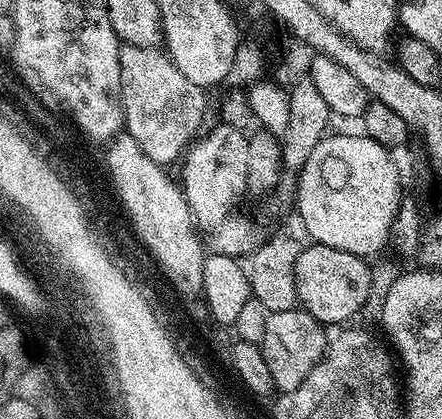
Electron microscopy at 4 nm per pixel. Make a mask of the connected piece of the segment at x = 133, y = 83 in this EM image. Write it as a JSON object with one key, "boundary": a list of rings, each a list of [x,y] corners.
{"boundary":[[[120,44],[119,67],[117,63],[117,93],[123,96],[123,117],[127,120],[125,132],[153,159],[158,165],[170,166],[170,161],[178,162],[181,154],[192,144],[196,136],[195,128],[203,121],[207,113],[207,96],[203,88],[197,83],[192,83],[171,62],[166,52],[150,45],[127,45]]]}

